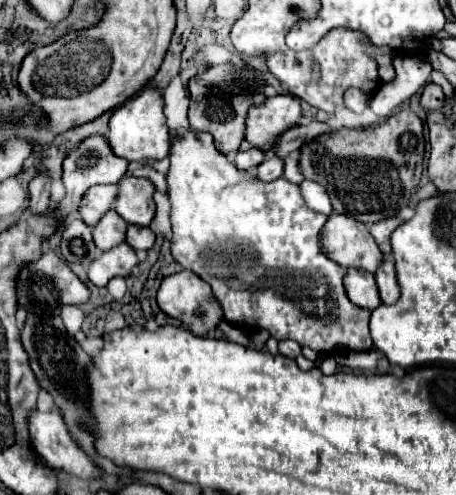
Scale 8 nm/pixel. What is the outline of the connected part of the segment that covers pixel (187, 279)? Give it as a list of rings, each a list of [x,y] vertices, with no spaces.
[[[180,271],[180,273],[164,277],[164,281],[158,289],[158,307],[166,315],[182,321],[196,335],[202,335],[204,331],[214,329],[222,321],[222,309],[220,309],[218,301],[214,299],[210,285],[192,271]]]

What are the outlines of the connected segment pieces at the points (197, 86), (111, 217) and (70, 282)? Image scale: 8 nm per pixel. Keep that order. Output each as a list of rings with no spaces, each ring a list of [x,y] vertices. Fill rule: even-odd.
[[[226,63],[226,65],[210,67],[204,75],[192,77],[188,83],[188,89],[190,89],[190,109],[188,109],[190,127],[194,131],[210,133],[214,137],[216,149],[224,155],[238,151],[240,143],[244,141],[244,121],[246,121],[248,109],[266,99],[260,71],[252,67],[238,69]]]
[[[110,209],[110,211],[98,221],[98,225],[92,229],[94,243],[96,243],[96,247],[102,249],[102,251],[120,245],[120,243],[124,241],[124,235],[126,235],[126,221],[122,221],[120,215],[118,215],[114,209]]]
[[[46,247],[40,259],[20,267],[16,275],[16,293],[18,293],[18,307],[26,309],[28,313],[36,315],[60,315],[64,305],[84,305],[90,299],[90,289],[70,271],[70,267],[50,249]]]

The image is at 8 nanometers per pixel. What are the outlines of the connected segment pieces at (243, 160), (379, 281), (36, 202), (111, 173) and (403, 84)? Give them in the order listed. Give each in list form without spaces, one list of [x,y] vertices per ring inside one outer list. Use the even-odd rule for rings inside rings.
[[[252,147],[248,151],[238,151],[238,155],[236,155],[236,167],[248,171],[248,169],[254,169],[256,165],[260,165],[264,159],[266,159],[266,153],[262,149]]]
[[[384,259],[380,263],[380,267],[376,269],[376,285],[378,285],[378,295],[382,299],[382,303],[386,305],[392,305],[398,295],[400,295],[400,289],[398,289],[398,283],[396,283],[396,271],[394,271],[394,263],[390,259]]]
[[[38,175],[36,179],[30,181],[30,213],[44,215],[48,211],[48,201],[50,201],[50,177]]]
[[[90,135],[76,149],[72,149],[68,153],[62,167],[64,167],[62,181],[64,181],[64,187],[66,187],[66,197],[60,201],[58,217],[66,217],[68,213],[74,213],[78,209],[78,203],[80,203],[80,199],[82,199],[82,195],[88,187],[98,185],[98,183],[118,183],[126,175],[128,161],[124,161],[122,157],[116,157],[112,153],[112,147],[108,145],[106,137]]]
[[[396,55],[392,65],[396,69],[396,79],[390,83],[382,83],[370,101],[370,109],[380,117],[390,115],[396,105],[400,105],[420,87],[424,87],[432,73],[432,65],[416,57]]]

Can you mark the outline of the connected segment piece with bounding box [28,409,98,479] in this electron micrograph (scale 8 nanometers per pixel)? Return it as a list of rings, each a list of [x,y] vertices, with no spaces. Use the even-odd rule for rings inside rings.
[[[32,411],[28,415],[28,429],[30,429],[30,443],[32,443],[32,449],[52,467],[52,469],[58,469],[58,471],[68,471],[76,477],[82,477],[82,479],[94,479],[98,477],[98,467],[94,465],[94,461],[72,441],[64,421],[62,421],[62,415],[60,411],[48,411],[48,413],[42,413],[42,411]]]

